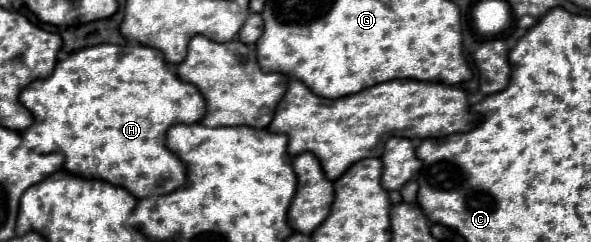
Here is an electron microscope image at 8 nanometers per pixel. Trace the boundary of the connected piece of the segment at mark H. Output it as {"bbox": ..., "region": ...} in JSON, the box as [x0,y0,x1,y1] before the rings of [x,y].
{"bbox":[20,44,206,198],"region":[[[98,44],[76,50],[66,60],[56,64],[50,78],[36,80],[26,86],[20,94],[20,102],[34,116],[32,126],[20,134],[22,142],[30,150],[38,154],[62,152],[66,156],[64,170],[70,174],[104,180],[128,190],[136,198],[168,194],[186,182],[184,164],[166,148],[166,130],[174,124],[196,124],[206,112],[206,102],[198,88],[182,82],[174,72],[170,72],[160,50],[140,44]]]}

